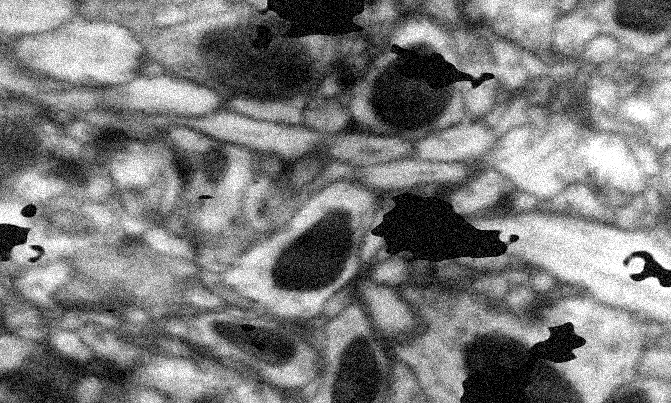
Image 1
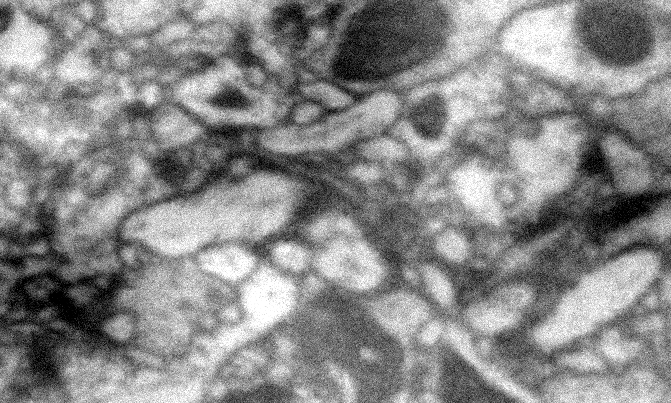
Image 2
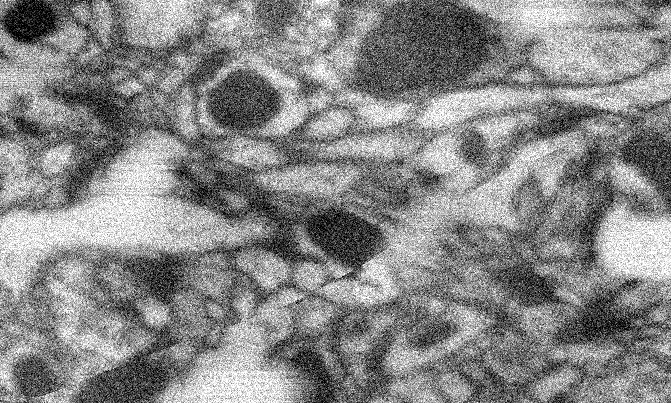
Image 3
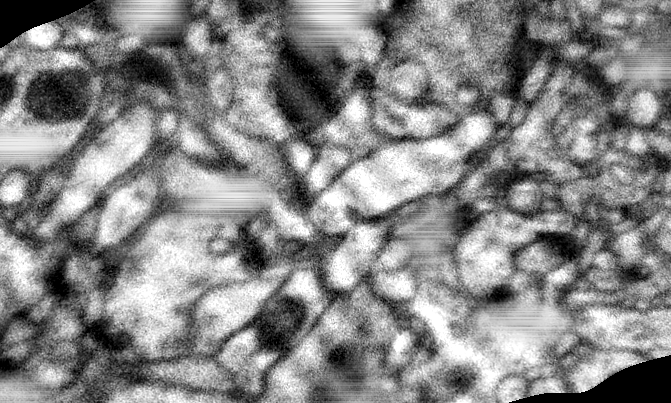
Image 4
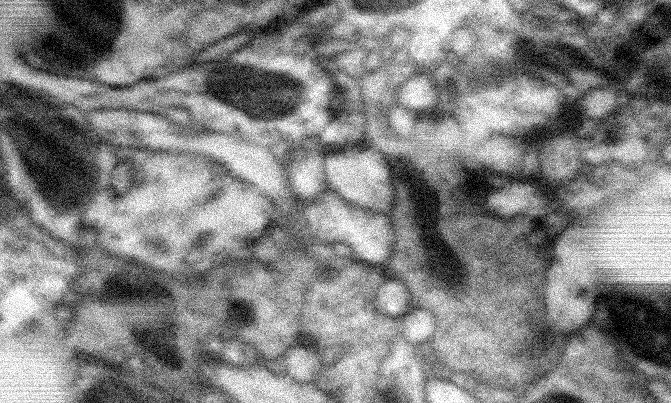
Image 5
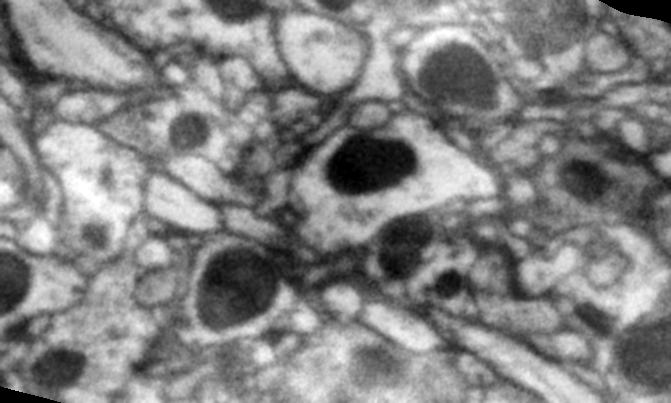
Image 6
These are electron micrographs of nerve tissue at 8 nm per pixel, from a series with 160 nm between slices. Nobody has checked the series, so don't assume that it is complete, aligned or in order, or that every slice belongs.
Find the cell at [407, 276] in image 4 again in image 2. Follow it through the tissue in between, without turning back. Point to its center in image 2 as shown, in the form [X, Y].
[333, 98]

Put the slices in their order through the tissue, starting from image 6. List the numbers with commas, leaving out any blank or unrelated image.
6, 1, 3, 2, 4, 5

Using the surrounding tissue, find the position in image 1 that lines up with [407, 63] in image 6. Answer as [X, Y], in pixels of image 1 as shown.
[320, 349]

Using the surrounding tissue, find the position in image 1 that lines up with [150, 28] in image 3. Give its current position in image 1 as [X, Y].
[534, 9]

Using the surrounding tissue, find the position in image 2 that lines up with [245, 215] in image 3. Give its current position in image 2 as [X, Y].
[239, 207]

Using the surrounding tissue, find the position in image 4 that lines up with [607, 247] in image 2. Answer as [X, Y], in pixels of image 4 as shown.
[54, 262]

